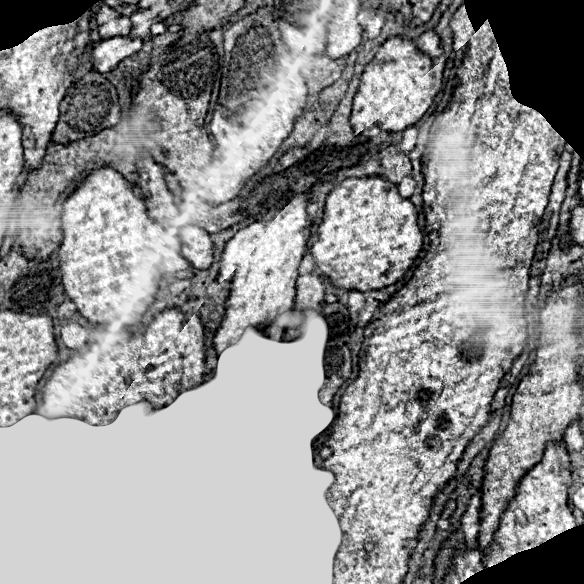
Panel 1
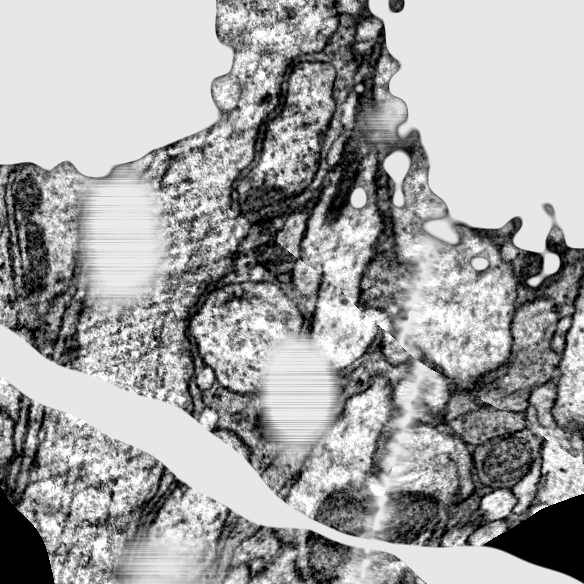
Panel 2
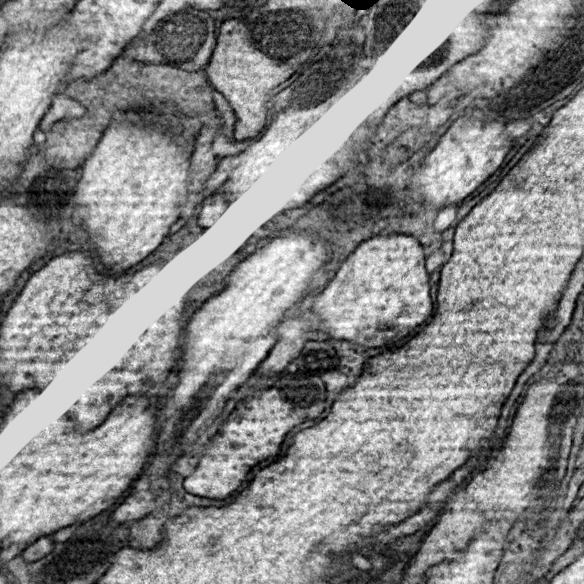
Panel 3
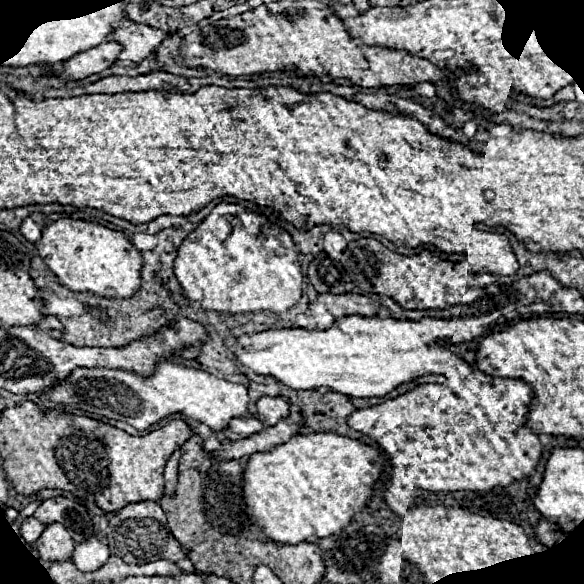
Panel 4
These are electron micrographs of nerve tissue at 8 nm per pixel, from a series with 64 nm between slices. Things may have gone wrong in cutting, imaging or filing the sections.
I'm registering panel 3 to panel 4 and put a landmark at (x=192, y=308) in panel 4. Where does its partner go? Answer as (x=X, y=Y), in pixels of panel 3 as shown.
(x=366, y=231)

